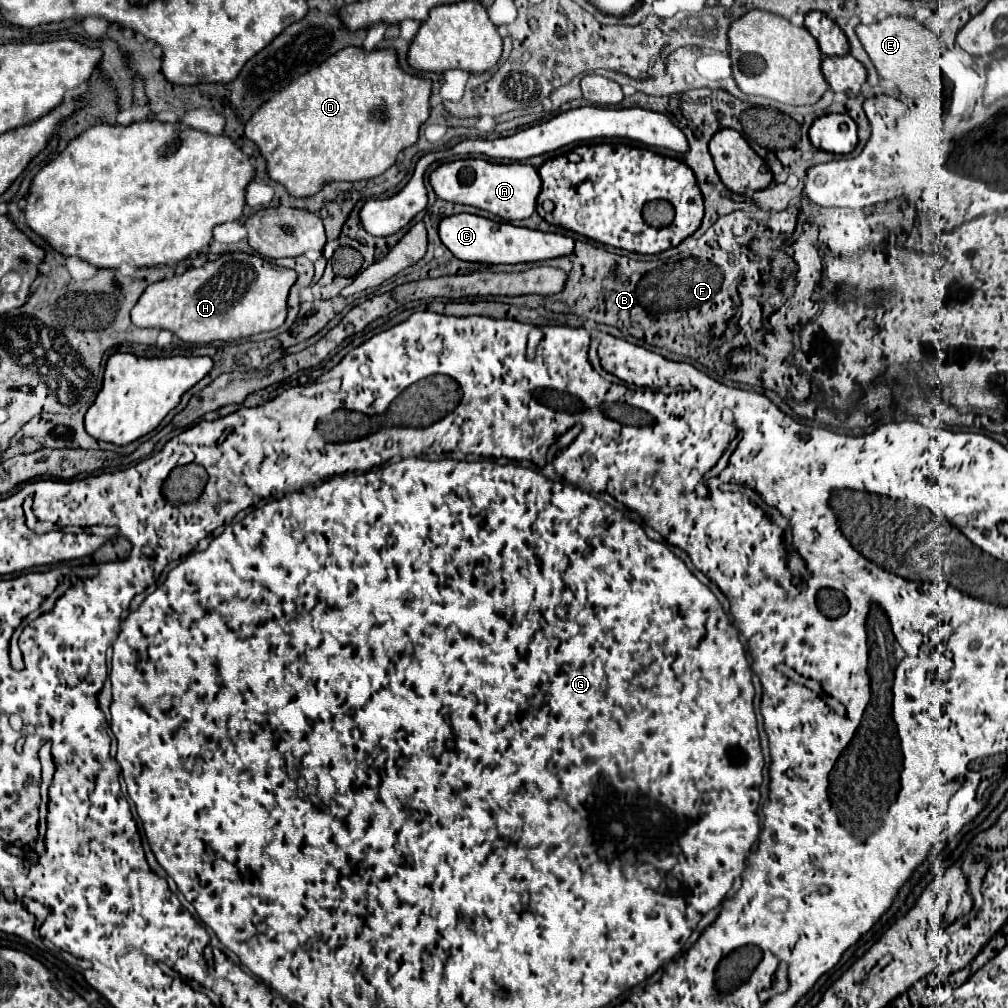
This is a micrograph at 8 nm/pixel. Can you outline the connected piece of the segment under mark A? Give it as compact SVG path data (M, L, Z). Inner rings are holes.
M482 158L446 162L430 174L430 184L440 200L474 206L500 216L506 222L530 218L536 210L536 198L542 188L538 170L534 166L518 164L518 162L492 164Z

